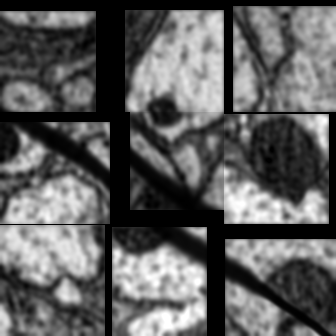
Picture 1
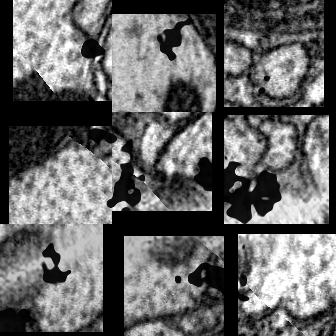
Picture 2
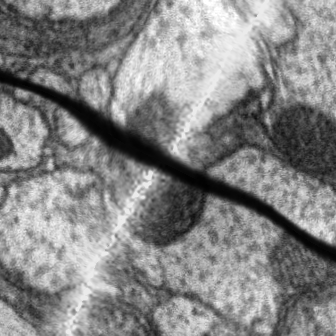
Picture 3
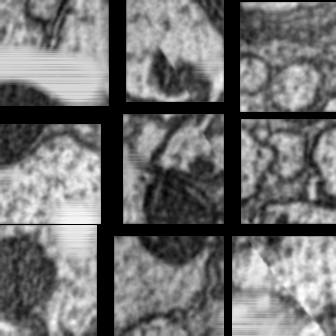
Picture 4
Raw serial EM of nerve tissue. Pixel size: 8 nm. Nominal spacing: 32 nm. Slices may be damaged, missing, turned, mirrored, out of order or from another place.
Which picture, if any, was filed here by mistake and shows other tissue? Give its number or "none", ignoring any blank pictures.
none

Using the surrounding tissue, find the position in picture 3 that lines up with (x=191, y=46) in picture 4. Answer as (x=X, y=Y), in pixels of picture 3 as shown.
(x=153, y=70)

